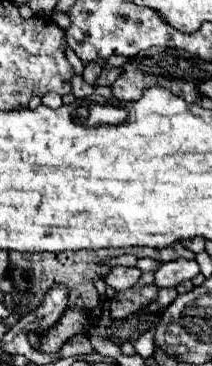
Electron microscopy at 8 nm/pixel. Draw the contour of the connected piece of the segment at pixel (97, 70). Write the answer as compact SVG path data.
M92 62L92 64L86 64L86 68L84 68L84 72L82 72L82 78L84 78L88 84L94 84L98 74L102 74L102 66L100 66L98 62Z

